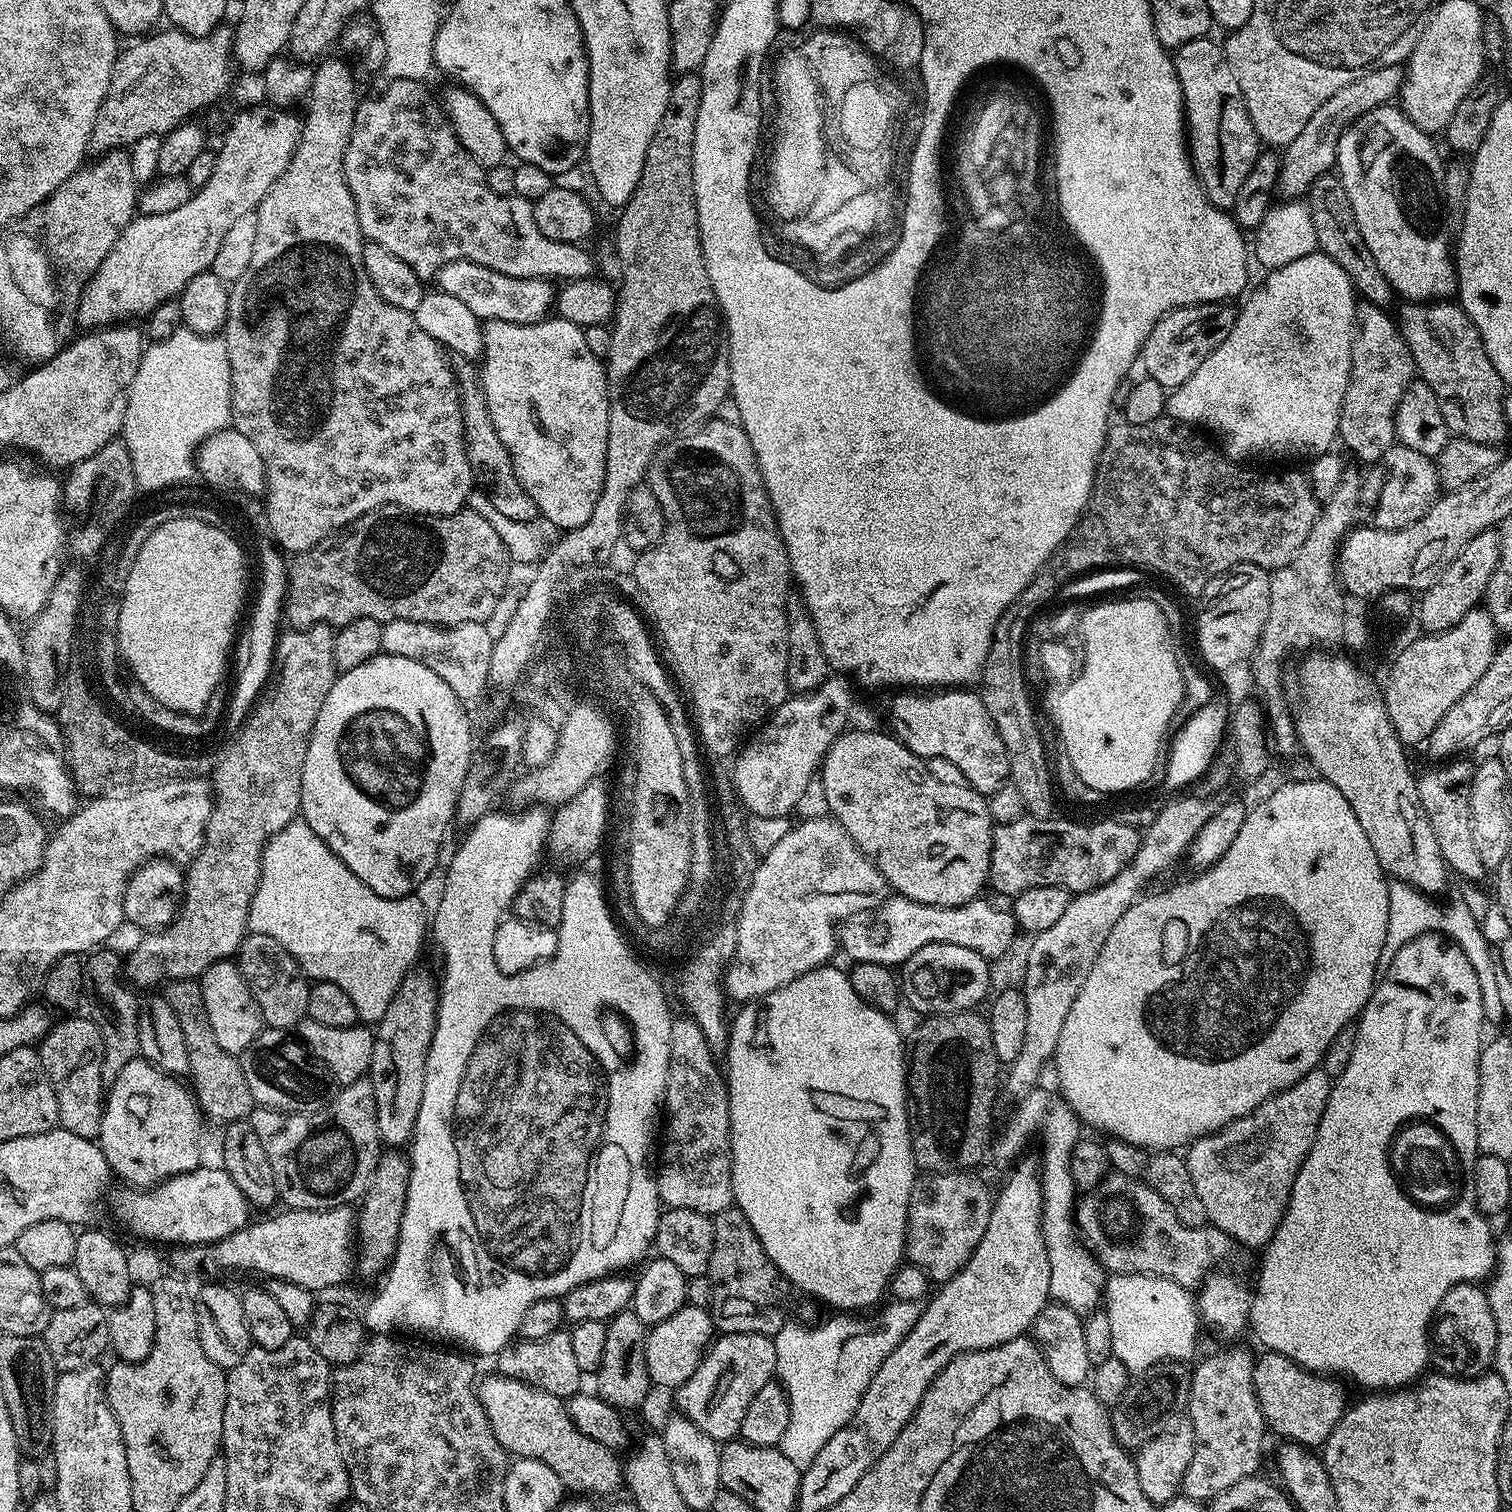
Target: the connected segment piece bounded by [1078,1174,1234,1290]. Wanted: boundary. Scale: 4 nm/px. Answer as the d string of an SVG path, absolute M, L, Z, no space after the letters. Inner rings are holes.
M1119 1174L1103 1177L1100 1184L1079 1201L1078 1232L1105 1273L1117 1276L1161 1276L1189 1290L1199 1289L1209 1272L1219 1269L1223 1265L1220 1263L1234 1249L1233 1240L1222 1230L1211 1226L1187 1228L1174 1214L1174 1210L1170 1210L1170 1206L1162 1202L1154 1190L1150 1190L1150 1186Z

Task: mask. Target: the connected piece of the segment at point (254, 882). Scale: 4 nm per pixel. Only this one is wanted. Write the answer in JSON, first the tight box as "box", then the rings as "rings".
{"box":[122,624,336,989],"rings":[[[315,624],[309,628],[293,628],[289,627],[281,631],[276,638],[276,651],[272,658],[272,668],[268,675],[267,683],[260,692],[258,699],[252,705],[247,713],[246,719],[243,721],[244,729],[240,732],[240,737],[236,740],[236,745],[229,750],[224,756],[224,761],[220,760],[217,763],[217,772],[210,778],[214,785],[215,800],[212,805],[212,813],[208,819],[206,826],[206,834],[204,835],[204,849],[187,865],[184,872],[184,899],[180,906],[180,911],[176,913],[175,920],[166,928],[152,930],[147,933],[148,936],[129,956],[123,961],[122,967],[124,975],[137,989],[152,988],[163,986],[169,980],[195,980],[204,973],[210,970],[210,966],[214,966],[223,960],[232,960],[240,951],[240,943],[244,941],[245,936],[249,935],[250,929],[248,926],[248,915],[250,914],[250,902],[254,902],[254,894],[258,890],[258,882],[262,874],[262,858],[264,857],[264,848],[268,845],[268,841],[272,839],[274,834],[278,834],[285,828],[291,820],[297,819],[300,816],[300,803],[302,802],[302,766],[306,762],[306,746],[310,734],[314,730],[314,722],[318,722],[318,710],[322,710],[322,702],[326,702],[326,694],[330,694],[330,686],[334,686],[336,677],[336,663],[334,662],[334,650],[336,649],[336,632],[330,624]]]}

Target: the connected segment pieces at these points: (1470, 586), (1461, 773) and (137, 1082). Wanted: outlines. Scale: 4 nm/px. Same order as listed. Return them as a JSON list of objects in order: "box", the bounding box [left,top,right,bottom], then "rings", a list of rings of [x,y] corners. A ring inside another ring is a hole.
[{"box":[1419,530,1500,633],"rings":[[[1489,530],[1470,538],[1470,542],[1458,554],[1458,558],[1432,585],[1419,597],[1420,624],[1425,633],[1450,630],[1472,608],[1483,601],[1490,578],[1498,566],[1500,557],[1499,531]],[[1421,599],[1421,600],[1420,600]]]},{"box":[1416,758,1486,882],"rings":[[[1452,758],[1441,768],[1428,768],[1416,776],[1418,802],[1422,802],[1422,810],[1426,810],[1426,822],[1430,822],[1430,830],[1434,830],[1434,839],[1438,841],[1438,850],[1442,850],[1442,858],[1449,869],[1452,868],[1468,882],[1480,882],[1486,875],[1482,857],[1478,854],[1478,846],[1474,846],[1474,830],[1472,815],[1468,806],[1468,793],[1472,787],[1474,764],[1468,758]]]},{"box":[98,1062,202,1190],"rings":[[[133,1062],[122,1066],[118,1075],[110,1081],[104,1101],[104,1113],[100,1123],[98,1143],[112,1175],[125,1185],[141,1190],[154,1188],[164,1180],[181,1176],[201,1167],[200,1120],[202,1113],[193,1093],[184,1088],[179,1079],[167,1076],[147,1062]]]}]

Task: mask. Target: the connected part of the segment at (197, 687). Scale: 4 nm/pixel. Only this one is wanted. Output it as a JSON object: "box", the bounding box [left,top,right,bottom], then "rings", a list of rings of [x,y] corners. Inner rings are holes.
{"box":[122,518,245,714],"rings":[[[177,518],[158,526],[138,551],[135,569],[129,573],[129,600],[124,600],[122,638],[127,639],[132,664],[138,666],[140,680],[172,708],[193,714],[202,712],[212,696],[217,695],[224,667],[229,667],[230,653],[237,635],[236,619],[244,608],[245,549],[230,533],[199,521]]]}

